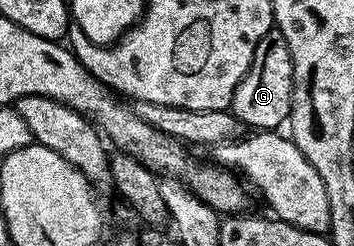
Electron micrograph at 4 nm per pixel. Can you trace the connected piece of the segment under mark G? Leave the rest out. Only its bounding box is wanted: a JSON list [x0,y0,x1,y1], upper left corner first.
[230,28,294,131]

